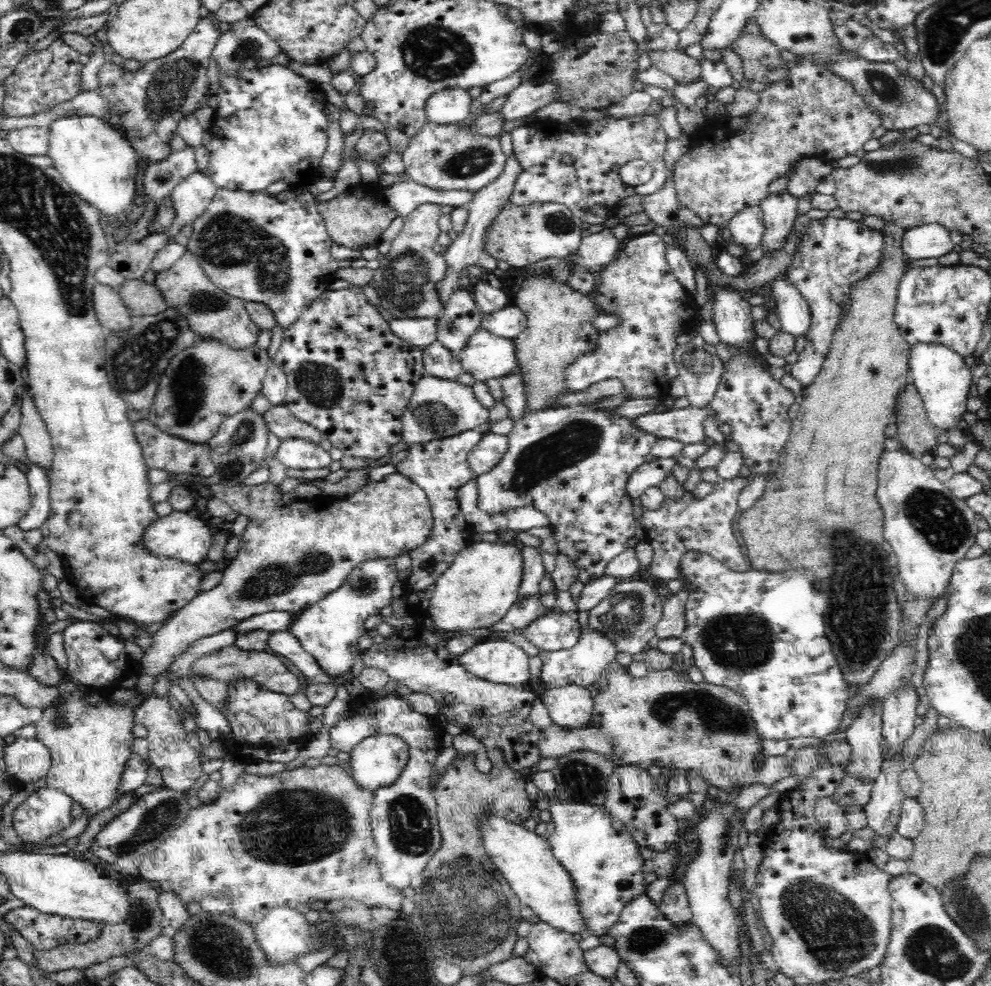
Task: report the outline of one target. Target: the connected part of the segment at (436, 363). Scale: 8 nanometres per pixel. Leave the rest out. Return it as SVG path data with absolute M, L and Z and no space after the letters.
M438 339L423 349L423 364L426 374L444 380L457 380L463 372L461 364L454 359L452 352Z

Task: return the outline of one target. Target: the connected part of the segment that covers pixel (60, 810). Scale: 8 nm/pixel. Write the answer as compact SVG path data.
M36 788L26 802L20 803L14 810L14 828L23 842L46 842L48 838L62 832L74 819L70 816L71 796L59 789Z

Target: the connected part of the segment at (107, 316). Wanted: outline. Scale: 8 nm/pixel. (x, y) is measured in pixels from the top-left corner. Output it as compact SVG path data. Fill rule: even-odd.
M93 285L92 302L100 324L104 328L110 328L111 333L129 328L132 324L134 316L125 306L120 293L111 285Z

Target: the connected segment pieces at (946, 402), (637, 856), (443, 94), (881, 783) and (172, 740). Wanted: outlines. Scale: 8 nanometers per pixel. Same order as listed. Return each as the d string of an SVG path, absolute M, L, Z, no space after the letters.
M914 344L909 349L908 374L921 402L924 403L928 420L942 433L958 428L958 420L968 411L968 392L972 386L972 368L964 358L943 344Z
M554 796L549 800L549 810L555 824L554 833L548 840L549 846L557 862L572 878L573 894L585 934L598 937L608 934L625 904L647 892L644 884L645 859L640 853L640 846L624 823L605 810L604 804L564 802Z
M460 88L444 89L428 98L426 117L438 125L457 124L468 120L472 96Z
M883 756L883 764L880 774L875 778L870 800L866 806L864 806L863 811L867 816L867 826L872 828L876 833L876 837L891 837L897 831L895 830L901 815L901 804L905 796L901 791L898 776L908 768L908 765L904 760L902 762L892 762L885 760Z
M151 697L136 709L135 723L147 728L146 740L149 746L150 763L160 769L163 786L179 792L192 788L194 782L202 776L200 751L192 748L186 741L186 730L180 723L180 712L172 708L168 701Z

